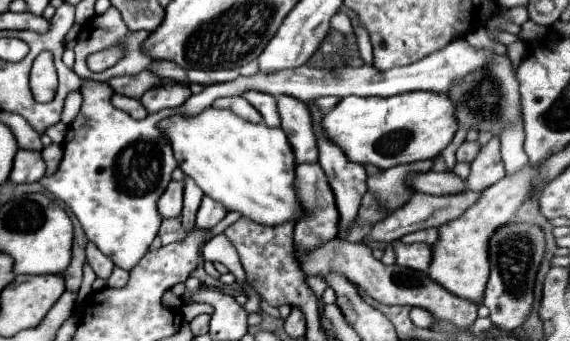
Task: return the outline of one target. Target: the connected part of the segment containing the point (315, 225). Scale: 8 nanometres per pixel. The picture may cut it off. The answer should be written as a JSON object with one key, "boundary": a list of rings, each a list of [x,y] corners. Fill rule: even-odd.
{"boundary":[[[320,163],[314,165],[298,165],[296,167],[296,191],[302,201],[302,205],[310,211],[310,215],[304,221],[298,221],[294,227],[294,247],[300,251],[304,249],[314,249],[330,239],[336,237],[338,233],[338,207],[334,205],[334,195],[330,189],[330,183],[326,181],[326,175],[322,173]]]}

